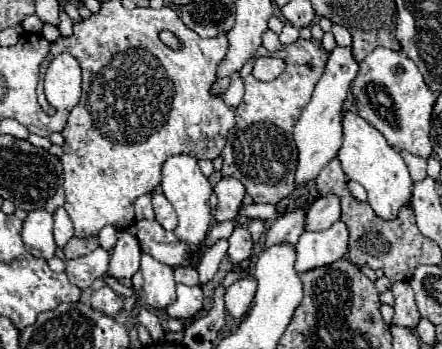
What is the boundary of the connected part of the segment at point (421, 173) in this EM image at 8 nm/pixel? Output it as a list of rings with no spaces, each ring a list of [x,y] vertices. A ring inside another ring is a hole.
[[[406,150],[402,152],[402,158],[404,158],[404,162],[406,162],[408,170],[410,170],[412,182],[420,182],[420,180],[426,178],[426,160],[424,158],[418,158],[418,156],[414,156],[414,154],[406,152]]]

